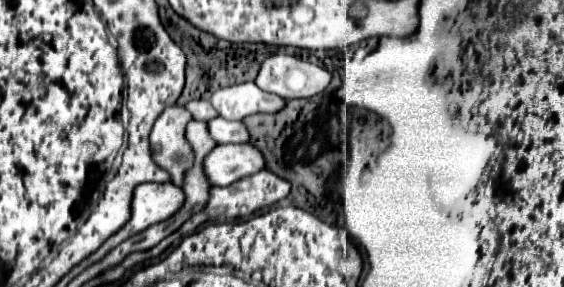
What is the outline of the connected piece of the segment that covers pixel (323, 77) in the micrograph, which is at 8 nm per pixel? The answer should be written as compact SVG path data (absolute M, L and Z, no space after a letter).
M290 54L268 56L256 76L256 86L264 92L272 92L290 98L310 98L322 92L330 84L332 74L312 62L304 62Z

